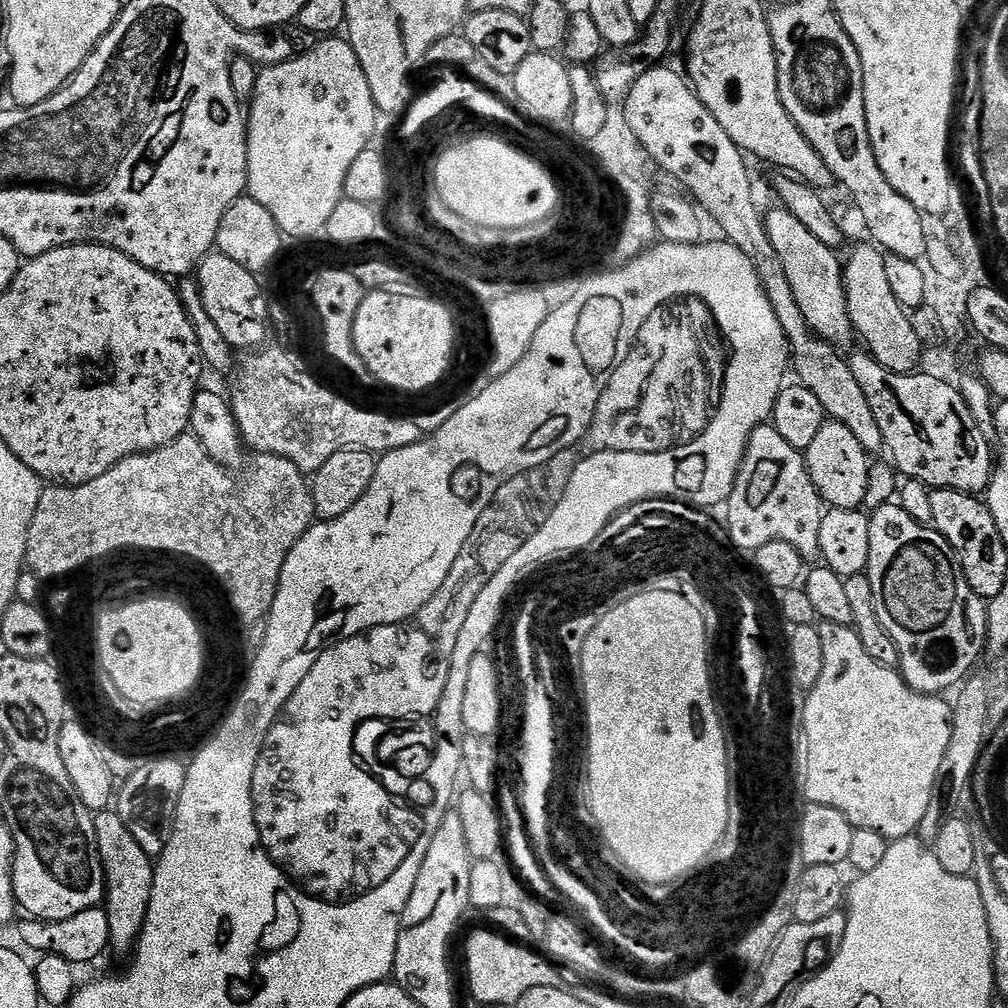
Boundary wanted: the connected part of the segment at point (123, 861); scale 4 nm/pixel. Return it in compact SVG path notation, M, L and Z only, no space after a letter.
M115 810L97 812L93 815L92 821L94 822L98 854L102 858L106 881L106 911L110 924L109 942L113 949L117 948L118 951L128 954L135 949L136 940L146 922L146 914L150 906L150 894L154 890L154 874L156 873L154 860L153 857L146 854L146 850L142 850L142 846L138 846L138 842L134 842L134 834L130 834L130 830L126 830L126 822L122 822L122 818Z

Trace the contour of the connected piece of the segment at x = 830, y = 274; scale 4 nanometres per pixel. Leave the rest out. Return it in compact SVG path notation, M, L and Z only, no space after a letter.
M776 206L772 213L767 213L764 225L774 242L774 250L778 250L778 258L782 258L786 278L790 278L790 286L794 290L794 299L798 301L808 325L820 339L837 348L851 349L852 339L855 341L858 333L850 318L841 257L821 239L814 238L802 222L783 206Z

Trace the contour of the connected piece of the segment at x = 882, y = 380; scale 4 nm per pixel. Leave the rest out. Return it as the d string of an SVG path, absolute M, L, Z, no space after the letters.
M853 351L847 357L854 378L858 378L858 386L862 386L862 394L870 402L870 410L874 410L874 418L878 418L878 427L882 429L882 438L887 455L901 477L922 482L929 490L933 488L953 488L959 492L980 494L992 481L994 471L994 448L990 440L979 429L974 415L967 409L967 402L955 384L940 382L925 376L922 371L891 372L886 370L867 351Z

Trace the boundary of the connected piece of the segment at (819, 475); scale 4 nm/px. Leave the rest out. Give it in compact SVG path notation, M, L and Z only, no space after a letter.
M825 419L822 430L818 430L814 442L810 442L803 453L810 478L828 508L860 508L863 505L868 485L870 453L862 446L862 442L858 442L858 438L854 438L853 432L842 426L842 422Z

